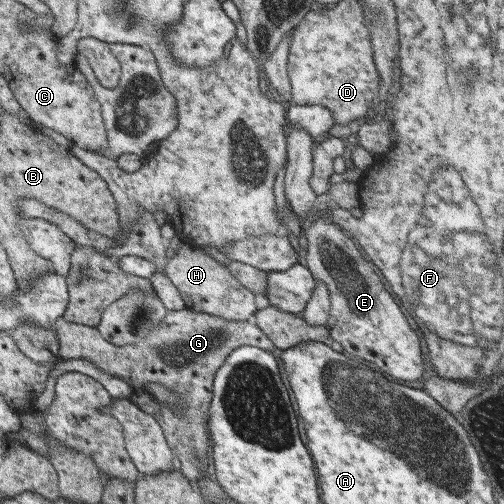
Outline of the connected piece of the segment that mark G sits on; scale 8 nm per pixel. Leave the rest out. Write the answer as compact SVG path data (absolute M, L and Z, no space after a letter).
M187 308L169 311L160 325L152 328L152 332L137 344L117 346L103 338L95 326L65 322L61 317L52 325L52 330L58 338L60 360L89 359L96 367L123 379L136 391L144 390L143 386L152 382L174 392L174 408L152 397L161 411L160 415L153 418L159 423L178 468L197 482L205 475L205 454L209 454L209 442L213 442L209 434L209 401L212 400L212 382L217 370L237 347L274 349L272 341L254 325L252 319L227 321Z

